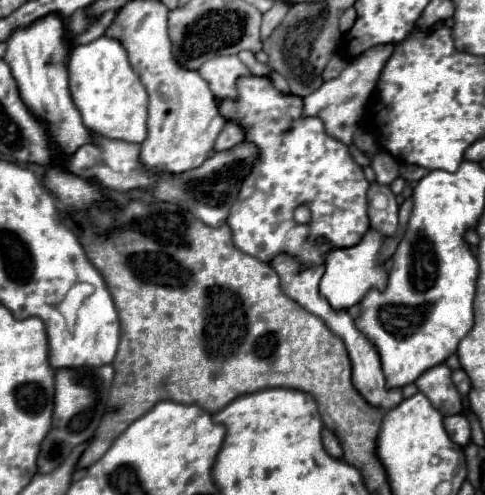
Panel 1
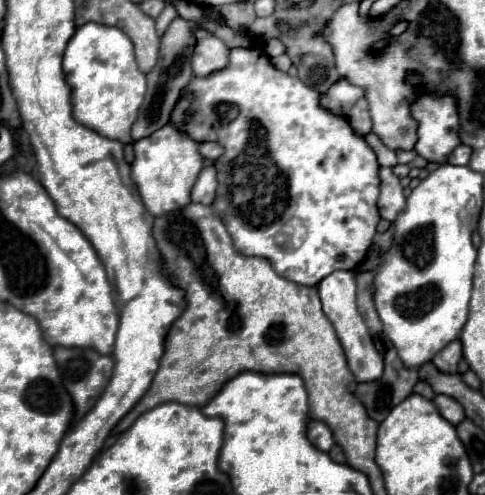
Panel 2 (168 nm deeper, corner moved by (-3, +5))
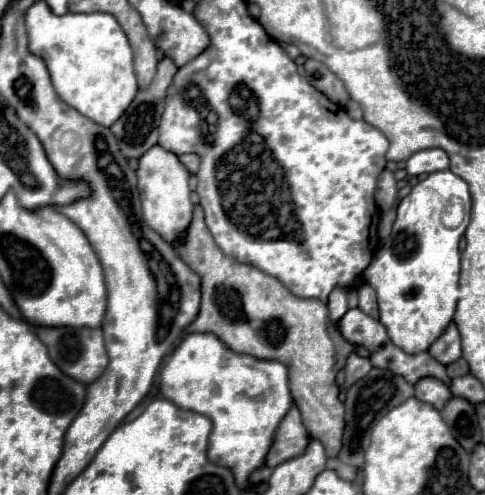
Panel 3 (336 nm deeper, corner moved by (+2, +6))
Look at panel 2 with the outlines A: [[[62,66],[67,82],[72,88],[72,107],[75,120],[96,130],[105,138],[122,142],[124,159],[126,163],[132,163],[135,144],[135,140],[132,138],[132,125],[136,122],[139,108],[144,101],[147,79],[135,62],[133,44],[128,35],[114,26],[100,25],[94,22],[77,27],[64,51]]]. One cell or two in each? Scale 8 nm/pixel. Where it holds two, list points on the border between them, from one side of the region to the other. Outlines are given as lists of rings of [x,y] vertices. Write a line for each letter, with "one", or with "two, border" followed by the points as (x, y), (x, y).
A: one

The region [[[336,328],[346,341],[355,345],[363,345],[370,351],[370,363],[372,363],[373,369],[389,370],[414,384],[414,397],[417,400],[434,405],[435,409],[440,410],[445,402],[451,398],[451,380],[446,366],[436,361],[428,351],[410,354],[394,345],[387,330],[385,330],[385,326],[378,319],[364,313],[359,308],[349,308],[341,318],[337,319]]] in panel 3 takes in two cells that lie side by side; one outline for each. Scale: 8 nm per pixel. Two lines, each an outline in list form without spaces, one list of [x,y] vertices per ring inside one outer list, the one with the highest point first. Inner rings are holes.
[[[359,308],[347,309],[347,312],[341,318],[337,319],[336,328],[338,328],[338,331],[341,332],[346,341],[355,345],[363,345],[363,347],[366,347],[370,351],[370,363],[372,363],[373,369],[389,370],[412,384],[417,383],[422,377],[430,376],[439,378],[447,386],[451,385],[446,366],[436,361],[428,351],[410,354],[394,345],[391,338],[389,338],[387,330],[385,330],[385,326],[378,319],[364,313]]]
[[[422,377],[414,383],[414,397],[421,402],[434,405],[437,410],[442,409],[451,396],[450,386],[437,377]]]

